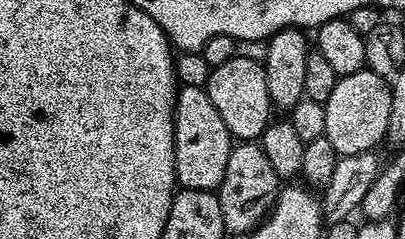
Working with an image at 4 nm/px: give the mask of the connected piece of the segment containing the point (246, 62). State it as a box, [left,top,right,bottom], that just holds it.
[205,54,272,142]

